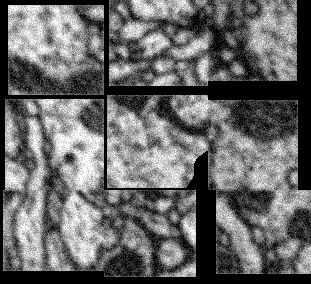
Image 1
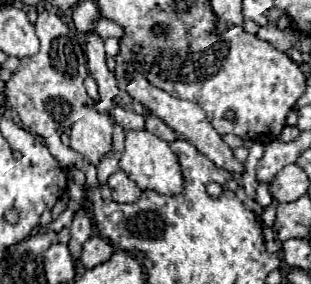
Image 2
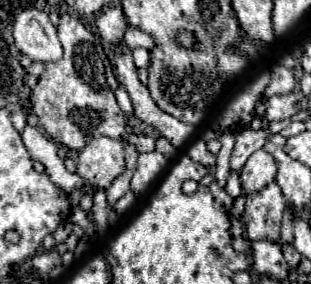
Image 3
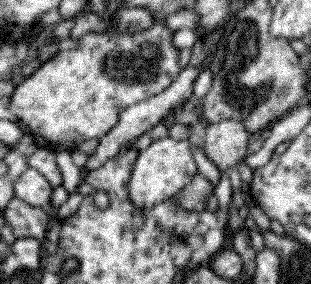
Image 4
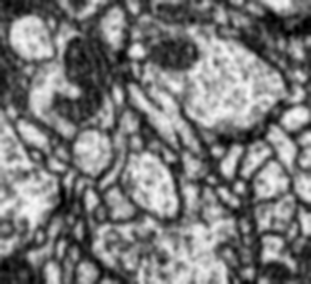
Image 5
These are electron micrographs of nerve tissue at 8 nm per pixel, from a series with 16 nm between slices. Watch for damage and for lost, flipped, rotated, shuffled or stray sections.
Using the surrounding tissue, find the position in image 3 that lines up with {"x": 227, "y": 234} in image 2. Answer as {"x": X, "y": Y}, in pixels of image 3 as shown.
{"x": 191, "y": 225}

